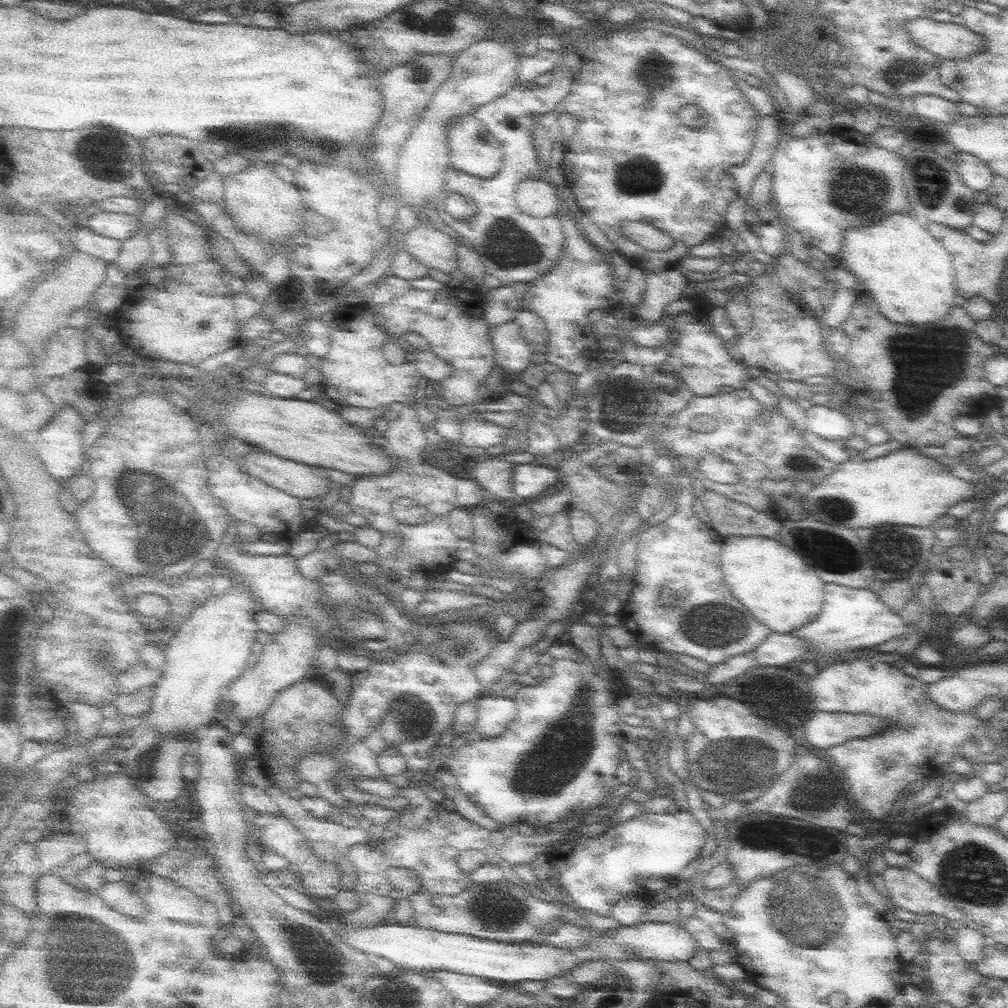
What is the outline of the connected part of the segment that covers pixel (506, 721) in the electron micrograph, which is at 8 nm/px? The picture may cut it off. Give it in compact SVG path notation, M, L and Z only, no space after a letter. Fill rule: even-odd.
M481 693L477 701L477 725L475 730L484 738L500 736L516 718L517 704L510 697L496 697Z

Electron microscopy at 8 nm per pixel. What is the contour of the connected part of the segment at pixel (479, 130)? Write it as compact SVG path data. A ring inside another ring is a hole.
M473 115L458 117L458 122L450 122L450 162L456 170L472 174L478 180L496 177L503 167L504 151L484 124Z

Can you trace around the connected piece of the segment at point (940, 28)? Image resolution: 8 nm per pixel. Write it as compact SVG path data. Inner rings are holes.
M930 17L917 18L907 22L906 30L908 36L912 37L912 42L933 53L939 61L968 59L968 56L984 51L982 36L974 34L962 24L955 24L952 20L945 23Z

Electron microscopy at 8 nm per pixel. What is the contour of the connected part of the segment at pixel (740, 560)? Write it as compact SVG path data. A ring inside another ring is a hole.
M724 538L722 572L728 586L758 622L777 633L790 634L810 624L822 610L826 582L804 560L786 544L772 538Z

